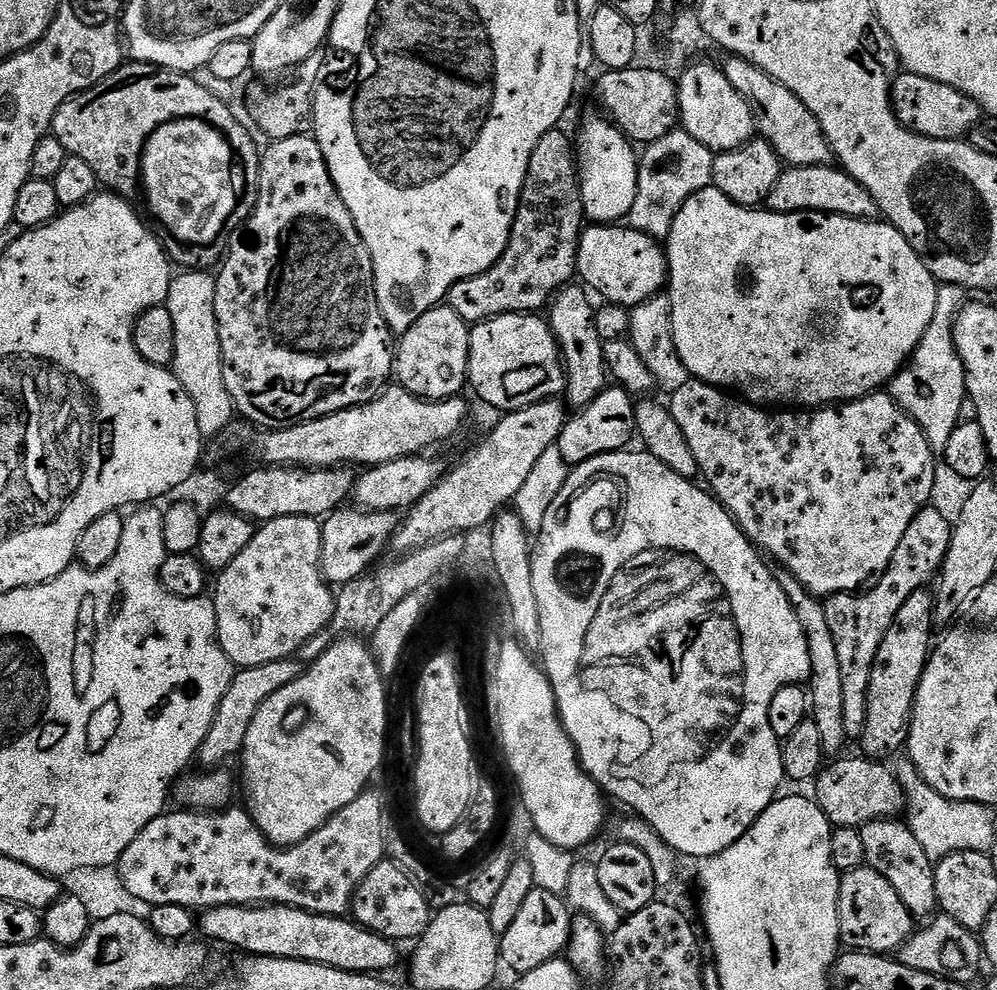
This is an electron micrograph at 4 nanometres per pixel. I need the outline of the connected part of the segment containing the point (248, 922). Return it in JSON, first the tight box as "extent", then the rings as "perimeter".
{"extent":[198,904,397,974],"perimeter":[[[235,904],[205,908],[199,917],[198,928],[210,939],[250,956],[318,962],[334,970],[365,974],[388,974],[384,972],[390,971],[396,964],[397,945],[366,930],[355,920],[343,916],[323,916],[281,904]]]}

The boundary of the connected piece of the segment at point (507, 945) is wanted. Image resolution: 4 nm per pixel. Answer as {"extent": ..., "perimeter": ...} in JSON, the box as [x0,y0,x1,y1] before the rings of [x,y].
{"extent":[499,888,573,974],"perimeter":[[[535,888],[526,897],[522,910],[518,910],[518,918],[514,918],[510,930],[506,930],[506,934],[499,937],[503,967],[508,967],[515,974],[523,974],[542,966],[542,962],[557,959],[568,947],[568,939],[572,937],[573,919],[573,913],[563,895]]]}

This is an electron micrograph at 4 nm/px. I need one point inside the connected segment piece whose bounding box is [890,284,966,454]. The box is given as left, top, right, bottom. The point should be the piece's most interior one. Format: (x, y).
(930, 387)

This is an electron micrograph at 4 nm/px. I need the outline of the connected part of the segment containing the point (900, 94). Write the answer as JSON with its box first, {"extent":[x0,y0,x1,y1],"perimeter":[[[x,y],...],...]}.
{"extent":[892,71,980,140],"perimeter":[[[901,71],[892,81],[892,109],[896,111],[896,121],[926,138],[935,140],[958,140],[967,137],[975,124],[980,123],[980,105],[974,103],[966,94],[934,82],[934,78],[922,78],[922,74]]]}

